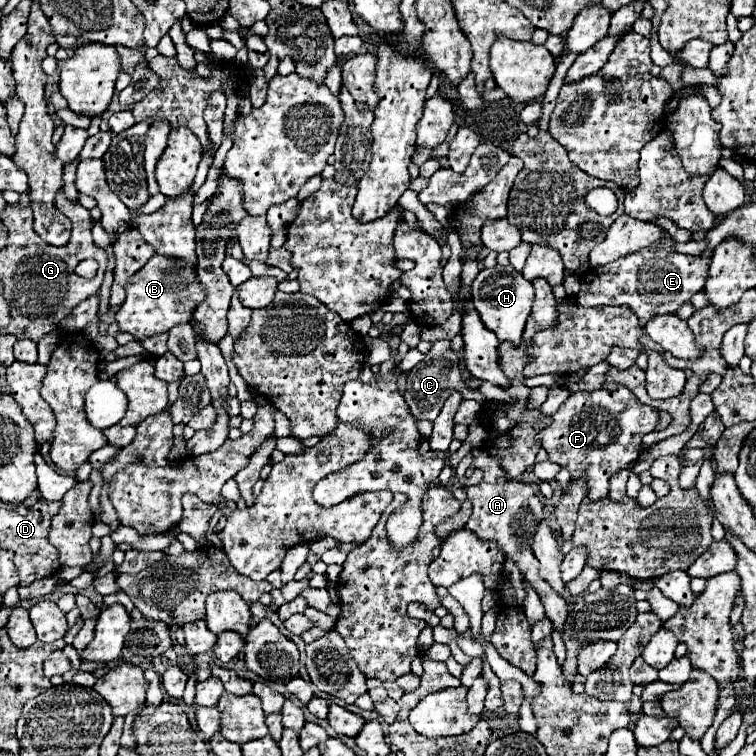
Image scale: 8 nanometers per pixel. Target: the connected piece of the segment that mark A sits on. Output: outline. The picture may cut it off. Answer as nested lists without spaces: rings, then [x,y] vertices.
[[[472,449],[474,455],[474,469],[482,469],[484,471],[484,479],[478,485],[466,485],[468,491],[468,499],[472,501],[472,515],[468,519],[468,529],[474,531],[482,541],[494,541],[498,545],[498,549],[516,563],[516,567],[520,569],[522,577],[532,585],[532,589],[540,595],[540,601],[546,609],[546,615],[550,617],[550,621],[554,623],[554,629],[562,631],[562,625],[566,621],[568,615],[568,605],[564,601],[564,597],[560,597],[558,593],[554,593],[550,589],[550,585],[546,585],[546,581],[540,579],[538,575],[538,561],[532,553],[532,537],[540,525],[542,517],[543,504],[540,501],[536,491],[531,485],[526,485],[521,481],[509,480],[502,477],[502,469],[500,465],[494,461],[494,457],[486,457],[486,453],[482,453],[482,449]]]

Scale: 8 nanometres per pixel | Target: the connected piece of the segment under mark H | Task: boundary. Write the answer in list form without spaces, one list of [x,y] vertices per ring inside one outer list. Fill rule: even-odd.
[[[512,265],[482,269],[472,283],[472,301],[478,315],[482,317],[482,323],[490,331],[494,331],[500,341],[512,341],[514,345],[520,345],[522,329],[534,301],[534,287],[530,281],[524,279],[522,273],[518,273]]]

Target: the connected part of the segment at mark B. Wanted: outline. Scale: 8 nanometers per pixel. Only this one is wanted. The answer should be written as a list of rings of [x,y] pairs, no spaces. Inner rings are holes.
[[[154,255],[140,271],[136,271],[126,281],[126,301],[116,313],[120,331],[132,333],[136,341],[150,335],[170,331],[178,323],[190,321],[198,301],[202,301],[202,287],[198,285],[198,275],[190,265],[178,265],[170,257]]]

